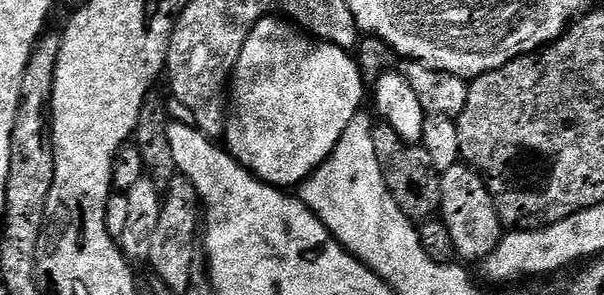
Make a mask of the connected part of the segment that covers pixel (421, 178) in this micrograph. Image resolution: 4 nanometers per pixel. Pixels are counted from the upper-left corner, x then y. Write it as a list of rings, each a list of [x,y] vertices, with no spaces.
[[[387,124],[375,125],[374,143],[376,160],[380,160],[386,187],[392,192],[398,207],[411,220],[433,219],[442,208],[442,179],[432,164],[432,157],[421,145],[406,143]]]

